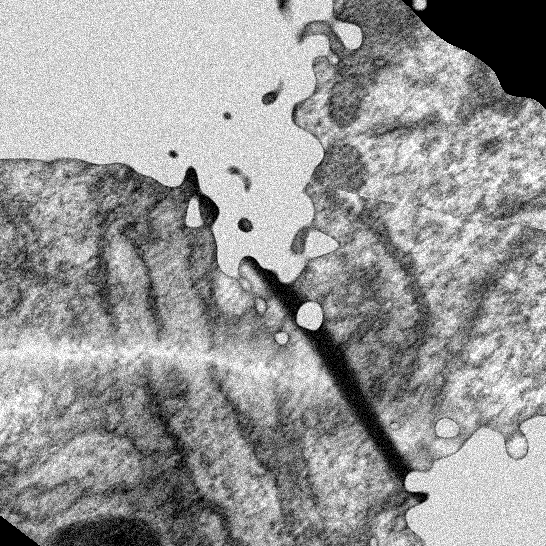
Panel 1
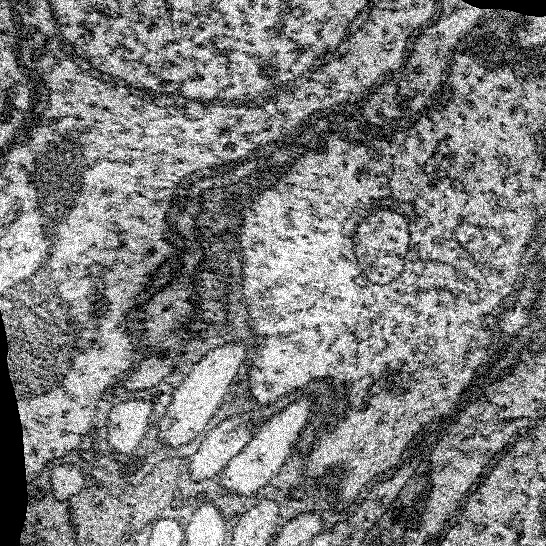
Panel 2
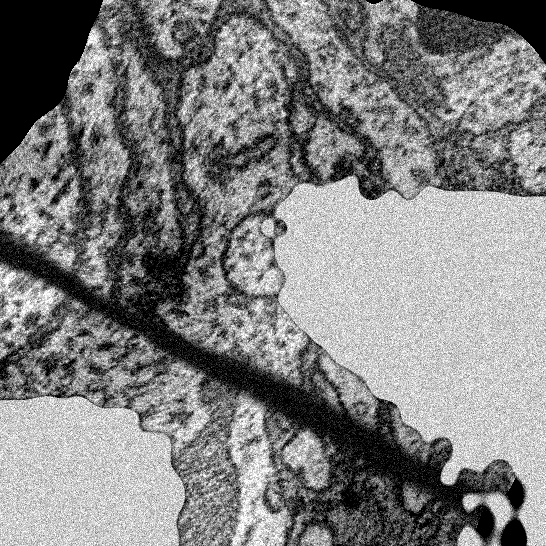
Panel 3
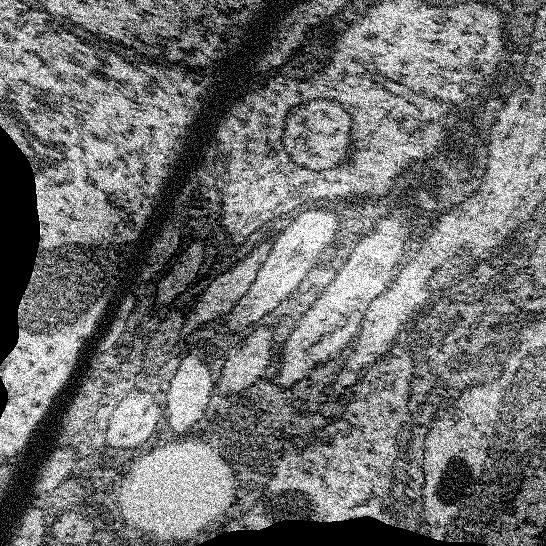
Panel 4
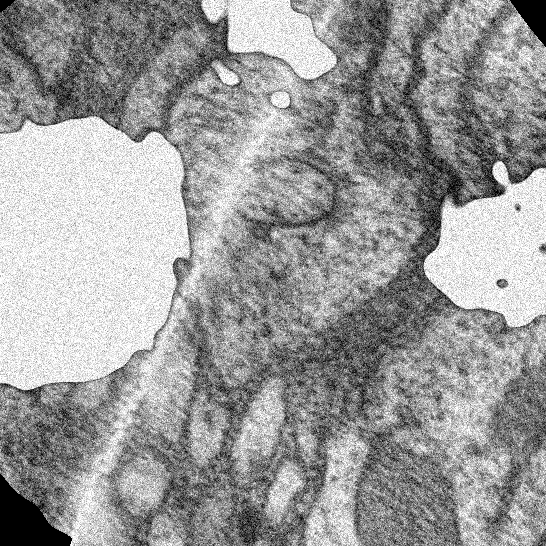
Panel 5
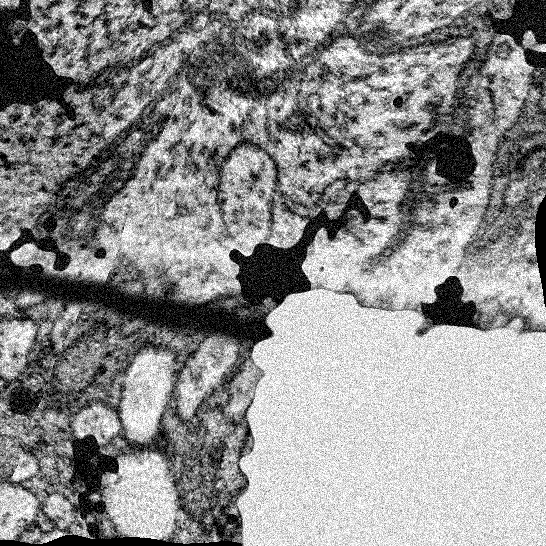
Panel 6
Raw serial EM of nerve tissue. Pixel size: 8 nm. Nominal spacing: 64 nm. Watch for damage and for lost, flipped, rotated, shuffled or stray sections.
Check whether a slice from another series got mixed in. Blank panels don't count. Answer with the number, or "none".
none

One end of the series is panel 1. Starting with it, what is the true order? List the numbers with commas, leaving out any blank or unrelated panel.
1, 4, 3, 6, 5, 2

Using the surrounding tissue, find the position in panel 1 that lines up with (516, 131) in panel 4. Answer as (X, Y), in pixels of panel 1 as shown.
(259, 493)

